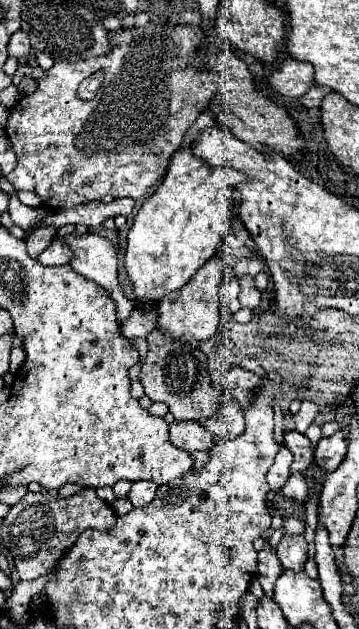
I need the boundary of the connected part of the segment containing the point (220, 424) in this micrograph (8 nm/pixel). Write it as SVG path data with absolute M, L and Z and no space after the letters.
M225 400L219 406L217 414L207 418L203 426L205 426L205 430L209 430L215 436L215 440L221 440L221 438L233 440L233 438L237 438L245 430L243 410Z

